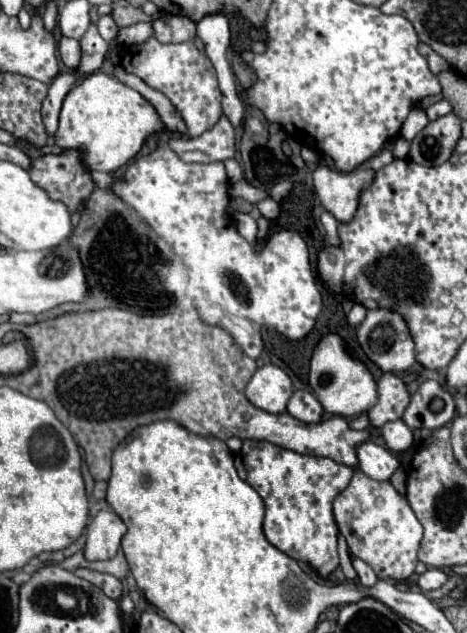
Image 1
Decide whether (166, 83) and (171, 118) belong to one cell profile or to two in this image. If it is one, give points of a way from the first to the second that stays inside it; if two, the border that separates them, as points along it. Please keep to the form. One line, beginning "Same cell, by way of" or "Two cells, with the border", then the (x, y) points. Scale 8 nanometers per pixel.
Two cells, with the border (135, 75), (143, 79), (149, 87), (161, 91), (165, 97), (169, 98), (169, 101), (180, 113), (181, 119), (185, 124), (185, 136)

